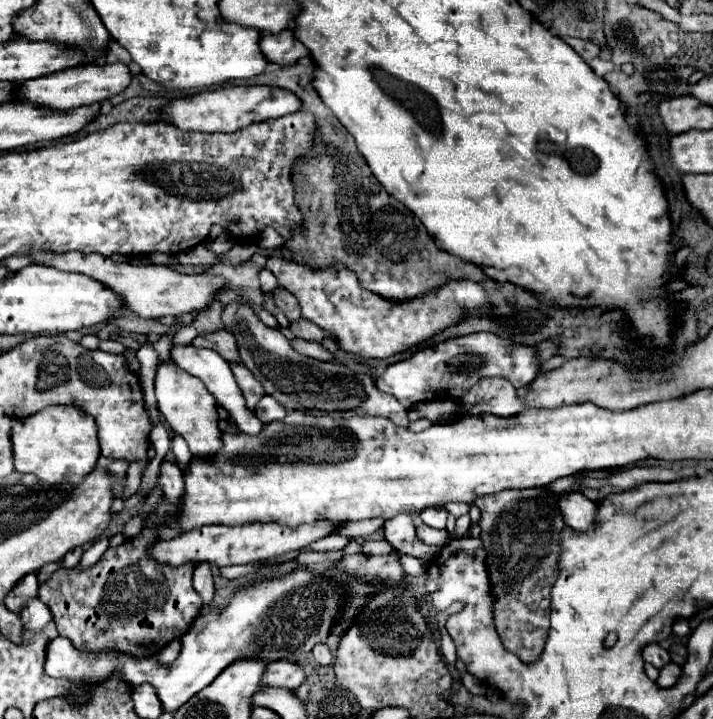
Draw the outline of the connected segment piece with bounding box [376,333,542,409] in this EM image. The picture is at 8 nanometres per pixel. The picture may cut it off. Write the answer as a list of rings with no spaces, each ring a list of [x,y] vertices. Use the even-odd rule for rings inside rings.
[[[472,333],[472,335],[464,335],[464,337],[454,337],[448,341],[442,341],[438,345],[432,347],[424,347],[420,351],[416,351],[414,355],[388,365],[388,369],[376,379],[376,387],[384,393],[394,395],[406,409],[410,409],[414,403],[426,401],[428,397],[432,399],[460,399],[472,385],[476,385],[482,377],[504,377],[508,379],[516,389],[530,385],[534,381],[536,375],[542,373],[540,367],[540,359],[538,359],[538,351],[532,345],[516,345],[510,339],[502,339],[496,333]]]

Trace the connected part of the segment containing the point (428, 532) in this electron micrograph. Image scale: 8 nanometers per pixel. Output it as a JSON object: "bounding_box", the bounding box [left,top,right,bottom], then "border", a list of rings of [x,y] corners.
{"bounding_box":[416,525,448,545],"border":[[[420,525],[420,527],[417,527],[416,534],[420,541],[424,541],[428,545],[432,545],[432,543],[446,545],[448,543],[448,531],[436,531],[436,529],[428,527],[428,525]]]}

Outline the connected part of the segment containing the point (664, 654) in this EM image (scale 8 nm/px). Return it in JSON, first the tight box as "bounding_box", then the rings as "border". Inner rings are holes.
{"bounding_box":[642,643,670,669],"border":[[[658,643],[646,645],[646,647],[642,649],[642,657],[644,657],[644,661],[646,661],[646,663],[652,663],[656,669],[664,667],[664,665],[670,661],[668,651],[666,651],[662,645],[658,645]]]}

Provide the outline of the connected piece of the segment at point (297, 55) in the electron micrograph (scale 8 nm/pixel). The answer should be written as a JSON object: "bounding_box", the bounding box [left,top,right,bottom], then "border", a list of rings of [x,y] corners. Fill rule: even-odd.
{"bounding_box":[258,29,308,67],"border":[[[284,29],[278,35],[262,35],[258,45],[268,63],[276,63],[282,67],[292,65],[308,55],[308,49],[294,37],[290,29]]]}

